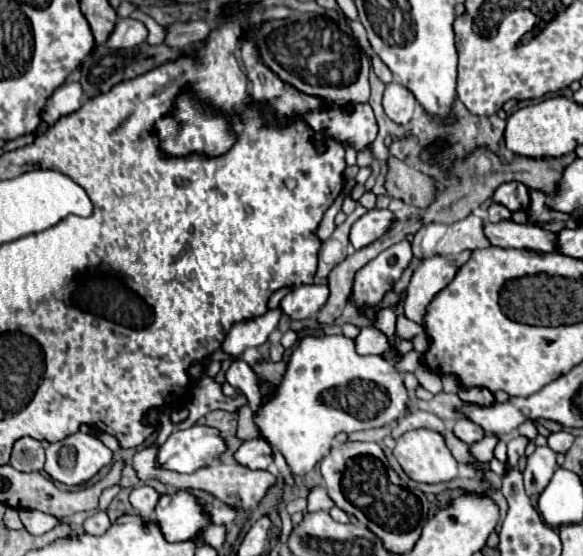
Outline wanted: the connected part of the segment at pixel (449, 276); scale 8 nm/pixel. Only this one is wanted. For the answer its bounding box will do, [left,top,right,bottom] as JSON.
[403,256,457,324]

